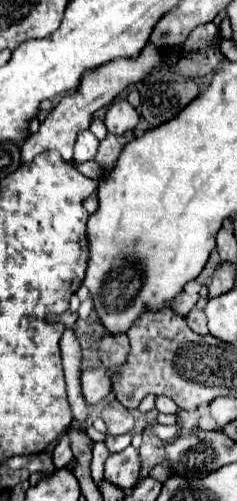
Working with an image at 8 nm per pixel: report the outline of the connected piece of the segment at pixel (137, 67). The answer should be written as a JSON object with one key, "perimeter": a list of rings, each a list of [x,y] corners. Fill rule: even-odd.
{"perimeter":[[[148,45],[144,47],[142,55],[138,55],[136,59],[116,59],[116,63],[108,63],[104,67],[100,67],[100,71],[92,71],[92,75],[84,75],[84,83],[80,83],[80,89],[72,95],[66,95],[52,111],[50,115],[42,121],[38,133],[30,135],[24,145],[22,145],[22,163],[30,163],[36,155],[44,153],[44,151],[52,151],[56,149],[64,161],[72,161],[72,153],[74,153],[74,143],[76,143],[76,135],[78,131],[88,129],[92,115],[110,105],[112,99],[116,95],[120,95],[128,85],[132,83],[140,83],[144,81],[144,77],[150,75],[150,71],[154,71],[156,67],[162,65],[162,61],[166,59],[166,55],[154,47]]]}

